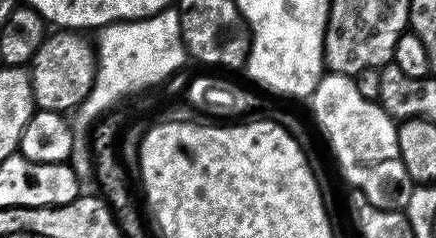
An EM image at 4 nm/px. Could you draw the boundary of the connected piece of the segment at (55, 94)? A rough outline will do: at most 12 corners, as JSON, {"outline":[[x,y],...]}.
{"outline":[[49,33],[30,63],[32,100],[71,111],[92,88],[94,46]]}

